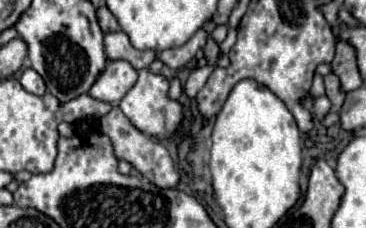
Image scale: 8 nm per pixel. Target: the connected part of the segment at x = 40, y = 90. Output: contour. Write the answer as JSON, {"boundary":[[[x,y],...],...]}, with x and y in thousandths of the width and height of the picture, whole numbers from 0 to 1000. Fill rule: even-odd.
{"boundary":[[[71,303],[55,338],[55,364],[66,373],[66,390],[77,390],[93,417],[120,417],[120,399],[126,399],[120,346],[93,303]]]}

